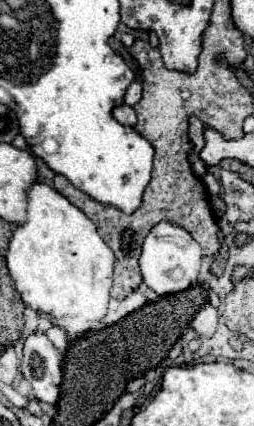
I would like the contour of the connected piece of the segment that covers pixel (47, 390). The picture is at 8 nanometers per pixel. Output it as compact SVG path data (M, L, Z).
M33 334L25 340L21 370L23 370L23 376L27 380L31 380L31 388L33 388L35 398L39 402L55 406L59 400L59 394L61 394L61 358L45 334Z

